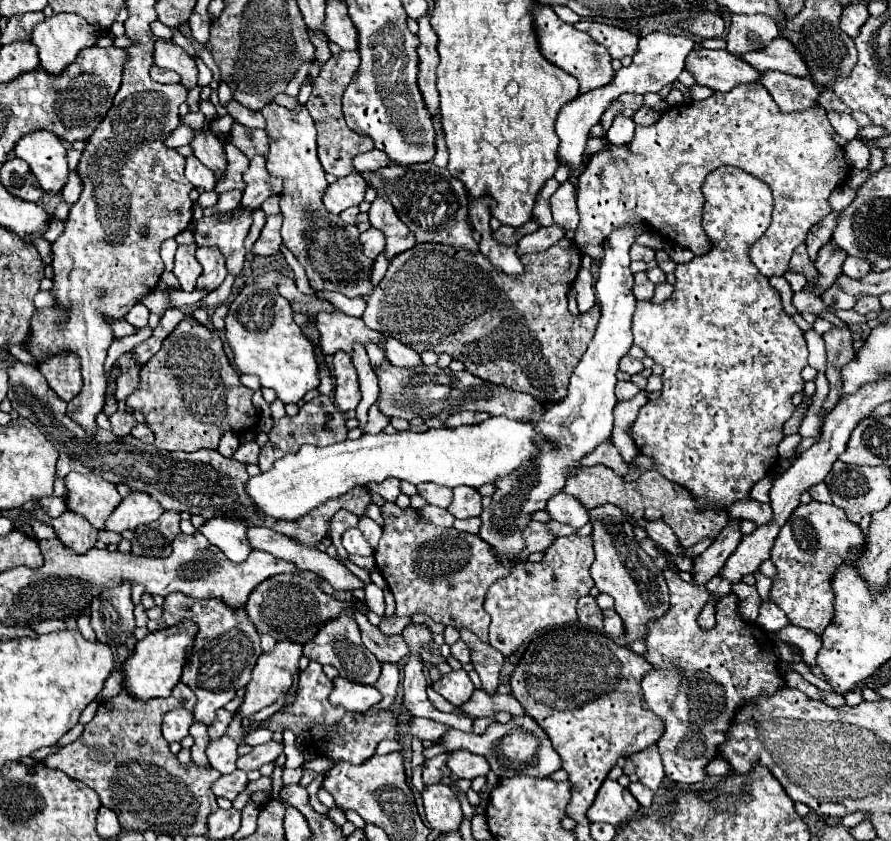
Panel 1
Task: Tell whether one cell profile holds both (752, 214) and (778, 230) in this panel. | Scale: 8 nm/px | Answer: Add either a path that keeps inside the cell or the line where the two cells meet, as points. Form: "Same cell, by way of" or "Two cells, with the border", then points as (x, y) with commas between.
Two cells, with the border (751, 175), (767, 184), (770, 190), (772, 190), (773, 210), (770, 226), (768, 226), (764, 235), (750, 246), (748, 252), (750, 259)

